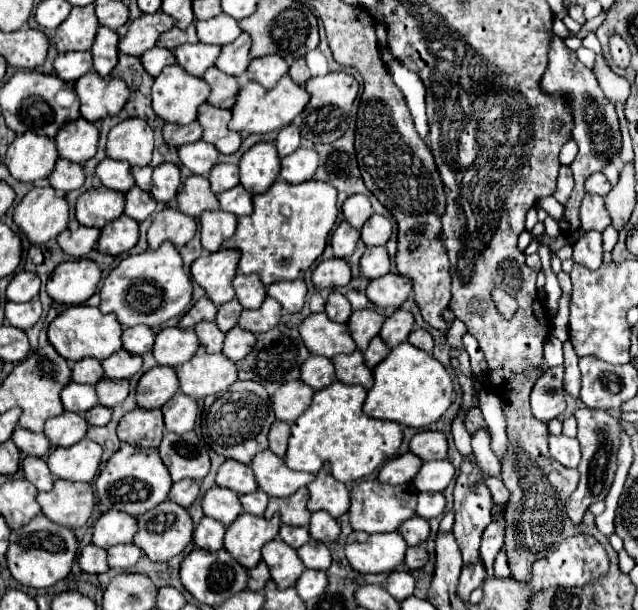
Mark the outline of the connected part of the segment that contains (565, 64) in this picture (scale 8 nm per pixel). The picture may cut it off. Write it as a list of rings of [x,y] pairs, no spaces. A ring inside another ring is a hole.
[[[552,36],[550,42],[550,62],[548,68],[540,80],[540,88],[550,94],[550,96],[558,96],[564,98],[568,102],[568,106],[572,106],[572,114],[574,114],[574,130],[572,130],[572,140],[578,144],[578,156],[572,162],[572,172],[574,172],[574,190],[568,198],[568,202],[564,204],[564,218],[570,230],[580,230],[580,220],[578,220],[578,208],[580,202],[586,194],[584,190],[584,180],[602,170],[606,164],[610,164],[620,148],[622,148],[622,134],[620,134],[620,124],[618,124],[618,114],[614,110],[614,104],[604,96],[602,88],[598,86],[598,80],[594,76],[594,72],[590,68],[586,68],[578,58],[576,52],[568,50],[562,42],[560,36]]]

